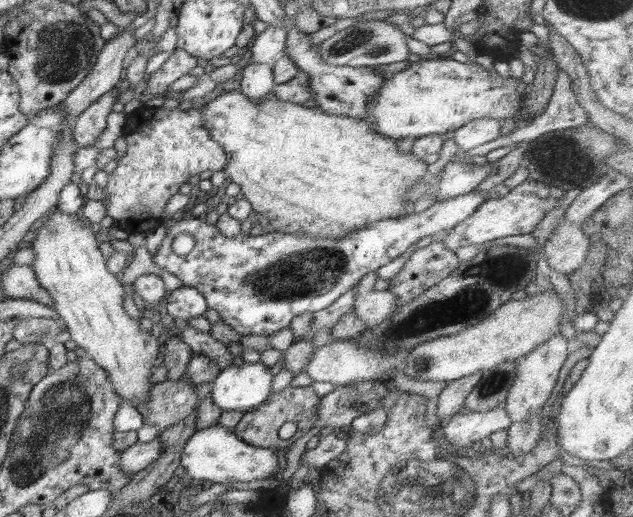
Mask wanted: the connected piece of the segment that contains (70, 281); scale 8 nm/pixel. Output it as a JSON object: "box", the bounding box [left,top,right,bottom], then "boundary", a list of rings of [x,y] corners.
{"box":[28,208,161,406],"boundary":[[[58,208],[54,213],[50,213],[48,219],[44,219],[41,228],[36,231],[37,237],[28,244],[35,255],[30,267],[34,270],[41,287],[51,295],[55,311],[62,318],[69,339],[73,340],[77,347],[83,348],[87,356],[97,365],[103,367],[107,377],[111,378],[111,386],[115,388],[121,401],[131,403],[133,406],[139,402],[147,402],[151,384],[155,384],[149,379],[149,374],[151,374],[153,366],[157,366],[157,362],[160,362],[161,350],[156,337],[142,331],[139,327],[139,321],[129,317],[125,311],[123,285],[116,276],[108,271],[106,259],[99,250],[100,244],[96,235],[87,227],[87,223],[79,219],[76,214],[68,215]]]}

